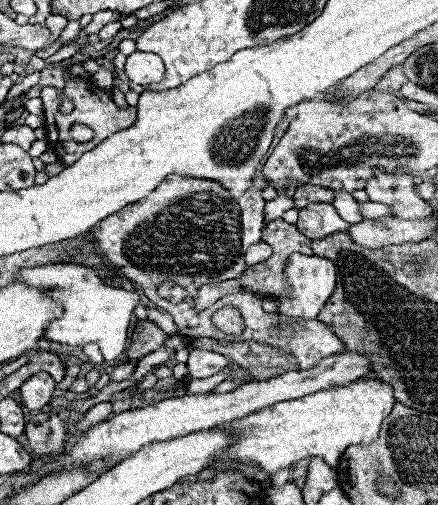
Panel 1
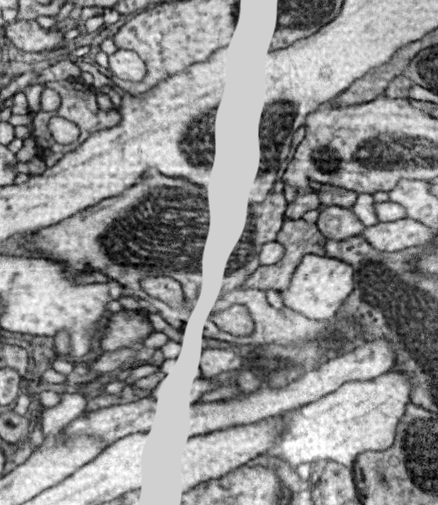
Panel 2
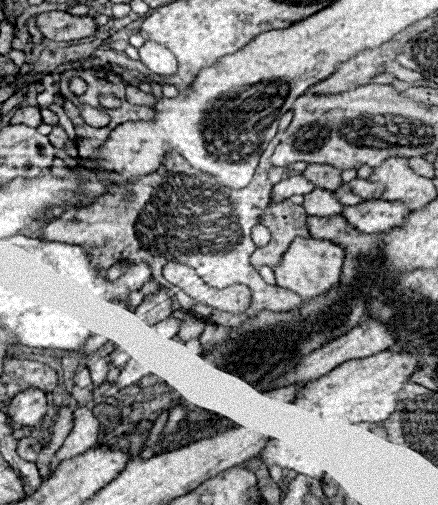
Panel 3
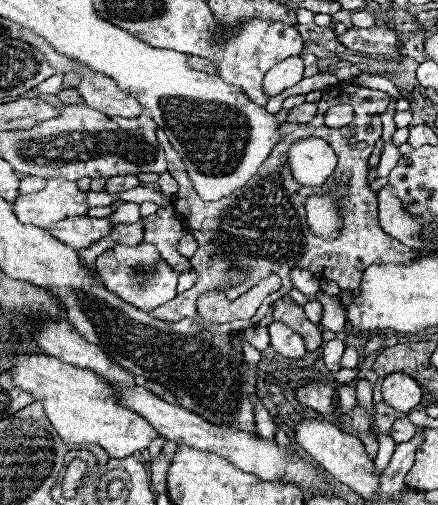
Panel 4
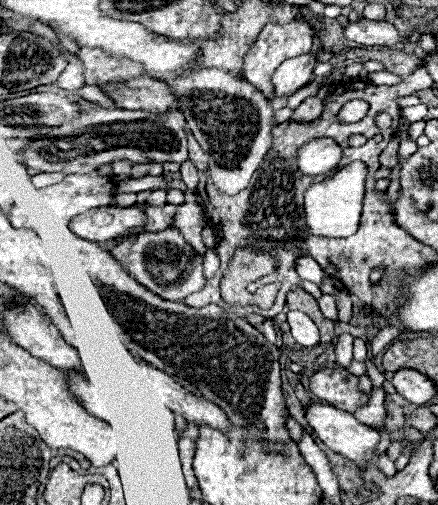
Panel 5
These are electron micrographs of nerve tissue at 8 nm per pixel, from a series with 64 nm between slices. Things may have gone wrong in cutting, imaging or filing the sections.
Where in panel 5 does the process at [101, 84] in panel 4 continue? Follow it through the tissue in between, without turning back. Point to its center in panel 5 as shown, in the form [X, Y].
[143, 94]

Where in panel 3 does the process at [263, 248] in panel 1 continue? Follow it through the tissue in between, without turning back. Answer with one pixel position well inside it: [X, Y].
[261, 235]

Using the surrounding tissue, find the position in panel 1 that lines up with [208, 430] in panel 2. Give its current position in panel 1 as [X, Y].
[191, 427]

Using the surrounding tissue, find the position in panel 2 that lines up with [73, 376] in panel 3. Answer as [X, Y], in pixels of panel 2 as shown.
[47, 355]

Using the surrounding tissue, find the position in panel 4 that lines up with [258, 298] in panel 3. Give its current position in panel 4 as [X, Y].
[188, 315]

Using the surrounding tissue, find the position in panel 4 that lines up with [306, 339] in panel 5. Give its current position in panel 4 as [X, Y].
[289, 346]

